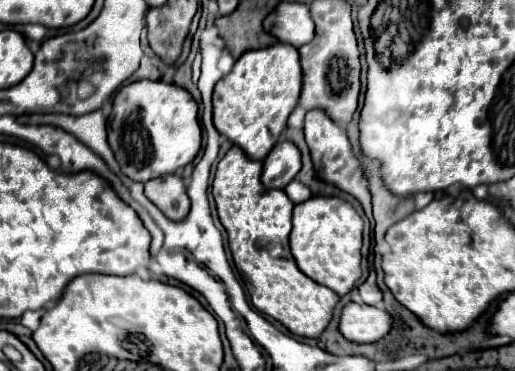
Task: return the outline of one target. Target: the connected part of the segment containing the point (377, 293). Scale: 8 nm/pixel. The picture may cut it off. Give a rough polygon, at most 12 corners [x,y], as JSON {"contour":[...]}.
{"contour":[[376,274],[358,290],[366,304],[380,306],[382,290],[376,284]]}

